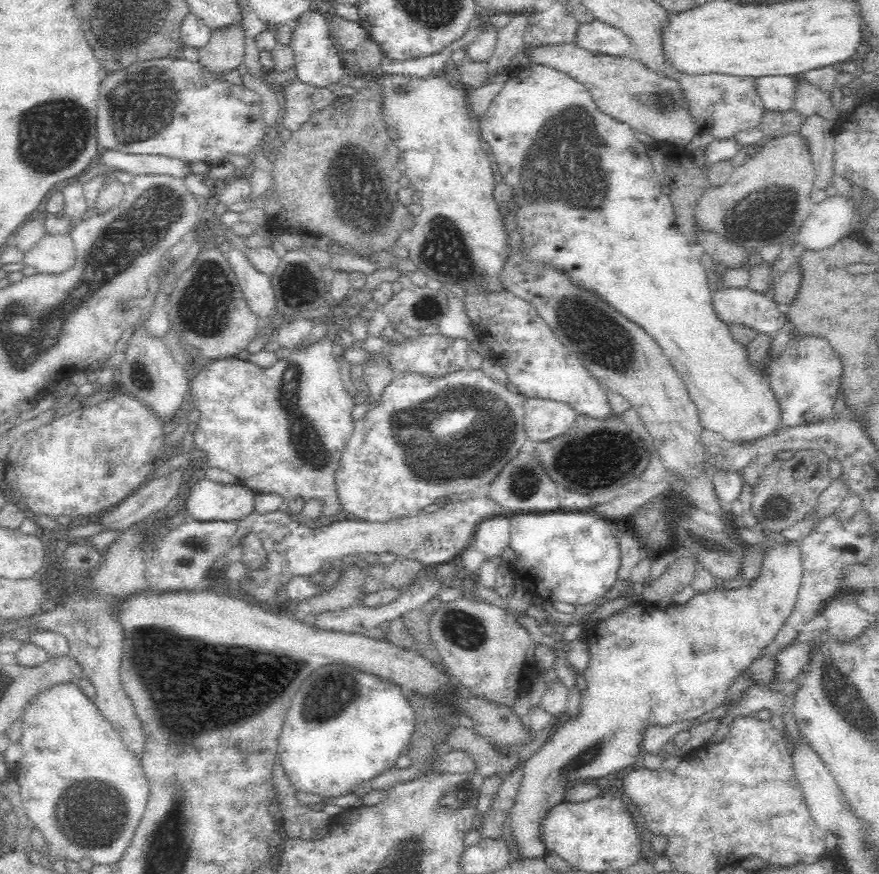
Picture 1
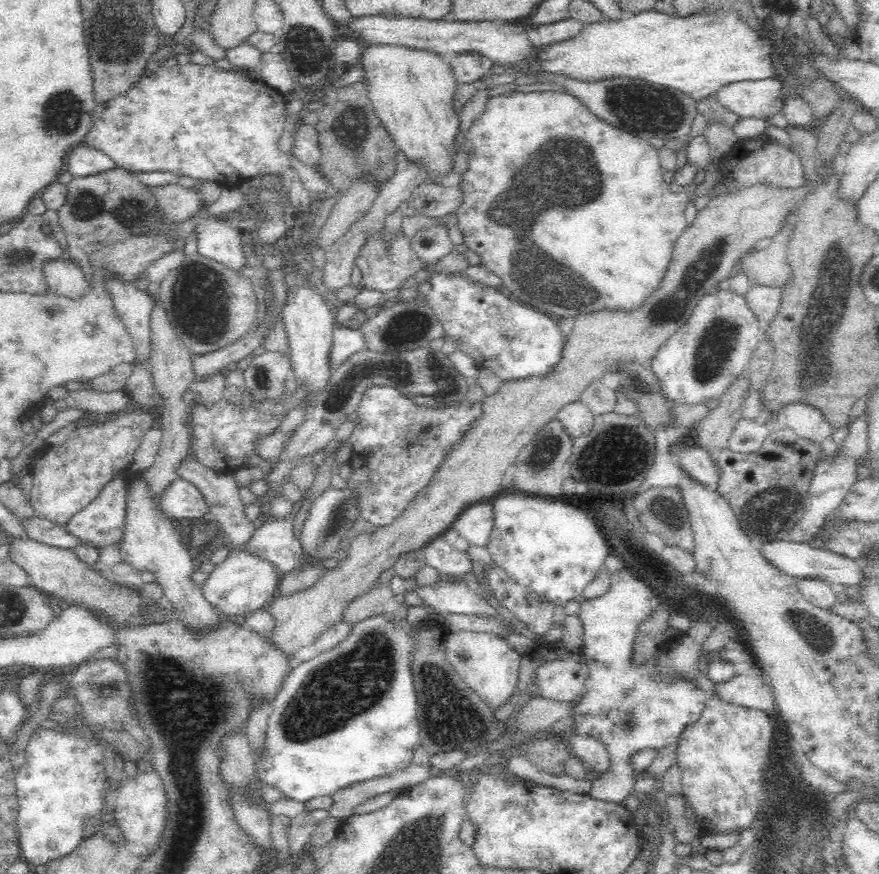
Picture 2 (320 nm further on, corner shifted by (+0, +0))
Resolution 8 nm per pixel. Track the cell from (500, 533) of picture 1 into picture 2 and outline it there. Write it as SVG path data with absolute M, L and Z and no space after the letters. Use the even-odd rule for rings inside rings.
M492 502L474 504L454 521L451 528L463 536L470 545L487 546L495 523Z

